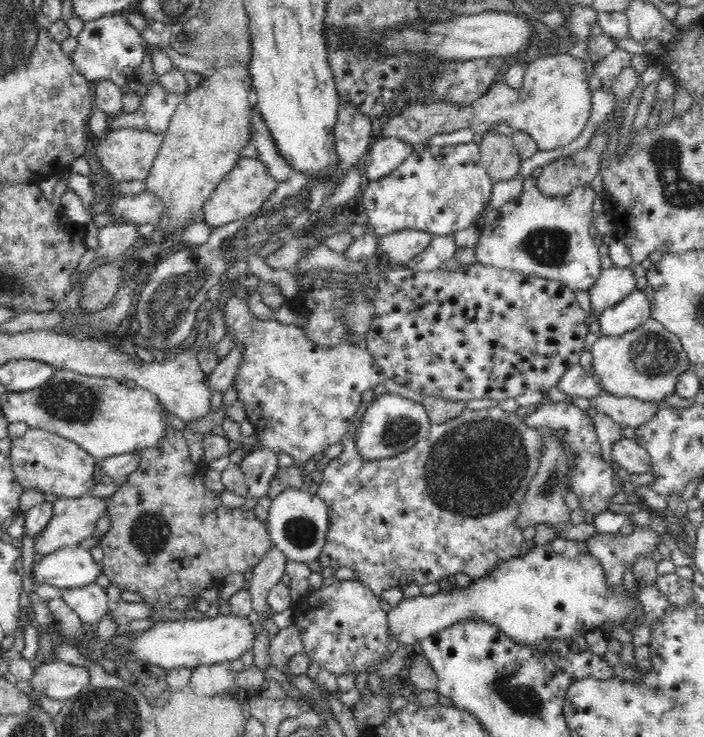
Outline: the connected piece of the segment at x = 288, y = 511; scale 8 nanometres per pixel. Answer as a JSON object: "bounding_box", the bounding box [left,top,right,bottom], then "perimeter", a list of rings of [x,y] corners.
{"bounding_box":[267,488,329,563],"perimeter":[[[288,488],[272,499],[267,529],[271,542],[288,561],[305,563],[317,560],[326,547],[329,524],[328,505],[317,494],[312,495],[306,489]]]}

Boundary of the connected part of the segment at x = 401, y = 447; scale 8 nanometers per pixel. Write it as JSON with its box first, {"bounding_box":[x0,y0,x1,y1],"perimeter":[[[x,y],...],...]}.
{"bounding_box":[355,393,431,462],"perimeter":[[[382,393],[376,396],[360,420],[355,435],[355,446],[362,459],[367,462],[380,462],[406,453],[420,440],[429,436],[431,423],[421,402],[408,400],[401,394]]]}

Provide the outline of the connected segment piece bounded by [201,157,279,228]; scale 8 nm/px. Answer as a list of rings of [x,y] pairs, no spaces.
[[[240,157],[233,171],[222,179],[203,205],[202,219],[211,228],[215,228],[252,217],[264,208],[266,200],[272,198],[271,194],[275,193],[278,183],[279,181],[269,173],[267,166],[260,159]]]

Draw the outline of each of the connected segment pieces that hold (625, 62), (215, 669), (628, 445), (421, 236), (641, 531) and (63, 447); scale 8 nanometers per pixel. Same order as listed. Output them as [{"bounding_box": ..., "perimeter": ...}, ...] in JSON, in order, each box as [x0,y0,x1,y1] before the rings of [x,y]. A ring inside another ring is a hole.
[{"bounding_box":[589,49,633,93],"perimeter":[[[616,49],[607,56],[601,57],[598,61],[594,62],[594,72],[592,71],[592,78],[589,82],[590,88],[595,91],[604,89],[608,93],[612,92],[612,84],[614,78],[620,76],[620,72],[624,68],[632,65],[633,54],[625,49]]]},{"bounding_box":[189,662,236,697],"perimeter":[[[231,662],[196,667],[191,679],[189,688],[201,696],[220,697],[222,692],[236,690]]]},{"bounding_box":[612,437,652,475],"perimeter":[[[622,437],[619,441],[613,444],[612,458],[615,460],[615,465],[624,467],[627,473],[646,474],[649,472],[652,475],[652,461],[648,452],[636,440],[629,440]]]},{"bounding_box":[379,230,432,266],"perimeter":[[[401,230],[384,234],[379,242],[390,264],[404,266],[412,257],[418,256],[432,239],[432,234],[422,230]]]},{"bounding_box":[586,516,668,591],"perimeter":[[[652,516],[650,518],[650,524],[644,526],[644,528],[634,528],[632,534],[629,536],[622,536],[618,532],[614,533],[599,533],[595,532],[590,537],[586,544],[590,553],[594,555],[602,565],[602,571],[604,571],[604,586],[608,591],[613,591],[622,586],[624,582],[624,572],[628,568],[632,568],[638,562],[639,558],[652,557],[652,552],[658,550],[660,544],[664,544],[664,541],[660,540],[660,536],[668,535],[668,522],[662,520],[660,516]]]},{"bounding_box":[11,428,98,499],"perimeter":[[[29,428],[24,436],[17,437],[11,443],[12,469],[24,491],[37,490],[44,494],[56,494],[59,499],[75,499],[88,495],[88,491],[96,485],[94,472],[98,466],[97,458],[56,433]]]}]

